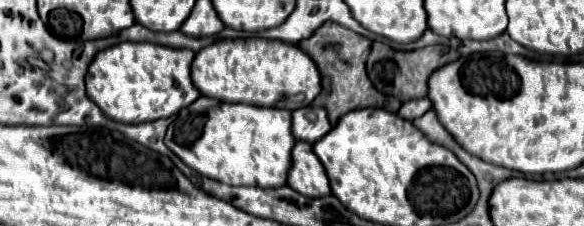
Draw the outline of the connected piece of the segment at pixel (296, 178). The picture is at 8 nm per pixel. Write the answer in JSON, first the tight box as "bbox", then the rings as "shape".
{"bbox":[287,141,331,197],"shape":[[[299,141],[293,149],[293,167],[289,171],[287,185],[305,197],[331,195],[329,179],[323,163],[313,153],[313,145]]]}

